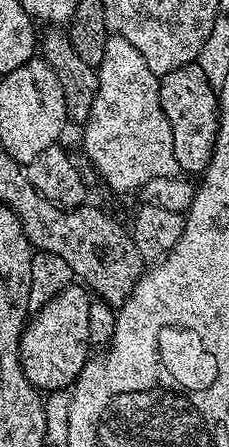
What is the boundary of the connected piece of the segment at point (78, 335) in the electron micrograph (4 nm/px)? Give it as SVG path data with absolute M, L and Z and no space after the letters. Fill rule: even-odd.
M68 286L56 293L52 301L37 308L22 328L17 358L24 369L24 377L28 377L28 381L39 392L67 390L77 381L87 359L91 358L92 344L88 333L88 309L91 302L91 292L85 286Z

